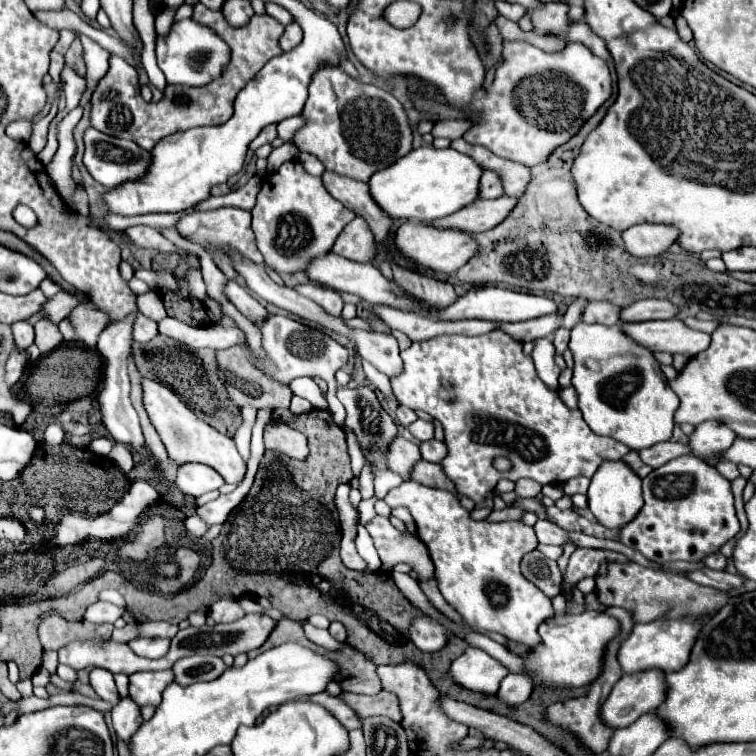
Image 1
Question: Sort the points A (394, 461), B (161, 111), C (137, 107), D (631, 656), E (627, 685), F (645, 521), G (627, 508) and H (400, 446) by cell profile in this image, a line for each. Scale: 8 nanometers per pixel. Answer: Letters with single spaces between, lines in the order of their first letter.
A H
B C
D
E
F
G

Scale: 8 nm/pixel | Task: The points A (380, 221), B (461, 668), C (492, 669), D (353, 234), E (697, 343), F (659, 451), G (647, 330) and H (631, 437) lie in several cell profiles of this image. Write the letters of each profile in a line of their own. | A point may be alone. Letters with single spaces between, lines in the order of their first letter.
A
B C
D
E G
F
H

